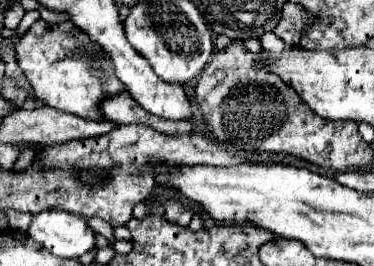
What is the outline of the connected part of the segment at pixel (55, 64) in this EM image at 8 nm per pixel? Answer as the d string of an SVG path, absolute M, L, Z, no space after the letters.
M42 18L30 26L30 32L16 42L16 58L18 66L24 70L30 86L34 88L36 98L58 110L78 114L86 120L98 120L100 104L110 94L126 92L126 86L114 76L114 66L102 52L98 52L98 44L86 36L86 32L78 32L74 24L48 24Z

